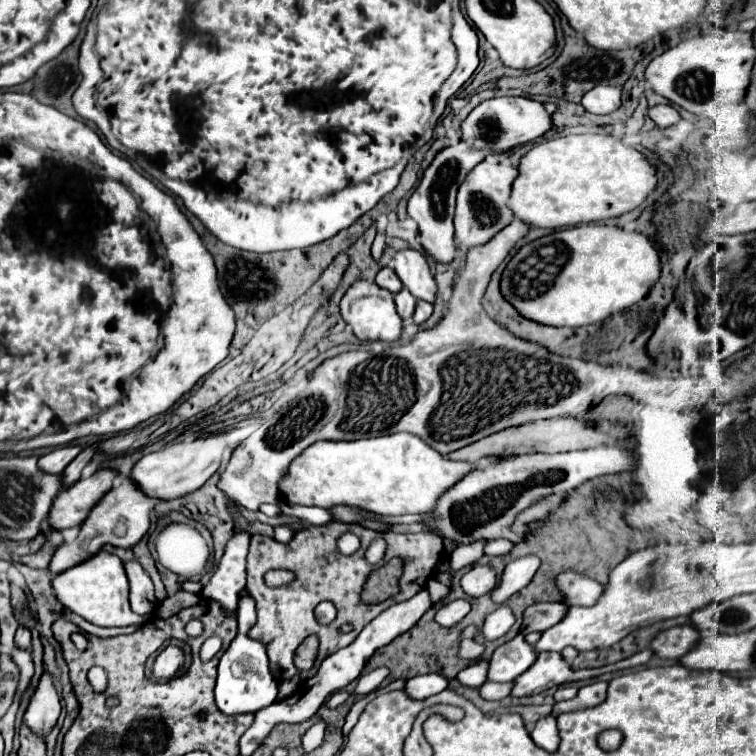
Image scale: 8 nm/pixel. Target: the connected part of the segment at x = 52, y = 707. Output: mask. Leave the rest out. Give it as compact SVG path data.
M45 672L27 706L23 722L27 724L27 728L31 728L31 732L35 732L35 736L47 738L55 728L59 714L61 714L59 696L51 684L49 674Z

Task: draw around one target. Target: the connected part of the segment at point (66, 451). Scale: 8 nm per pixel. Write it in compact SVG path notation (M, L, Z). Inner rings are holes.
M59 446L39 458L39 468L43 468L45 472L61 474L67 468L67 464L79 454L79 450L81 446Z

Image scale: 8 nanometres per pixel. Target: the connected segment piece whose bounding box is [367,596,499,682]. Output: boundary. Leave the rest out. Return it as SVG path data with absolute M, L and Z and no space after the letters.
M479 596L479 598L469 598L471 602L471 612L455 626L451 628L443 628L435 622L435 614L423 614L421 620L415 624L415 628L411 628L407 634L397 636L391 644L387 644L387 648L379 648L379 652L375 652L375 656L371 656L371 660L367 662L367 668L379 668L379 666L387 666L391 670L391 676L387 678L387 682L395 680L395 678L413 678L419 674L427 674L427 672L443 672L447 678L455 678L463 668L467 668L471 662L459 658L459 634L465 626L475 624L475 626L483 626L483 620L487 614L491 614L493 610L497 610L499 606L491 602L491 598L487 596Z

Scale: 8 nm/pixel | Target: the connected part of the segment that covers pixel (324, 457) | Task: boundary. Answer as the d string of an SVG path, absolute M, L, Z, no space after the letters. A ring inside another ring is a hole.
M399 432L355 442L315 442L291 464L279 490L287 502L301 506L351 504L381 516L403 516L431 512L437 500L475 468L473 462L445 458L415 434Z

